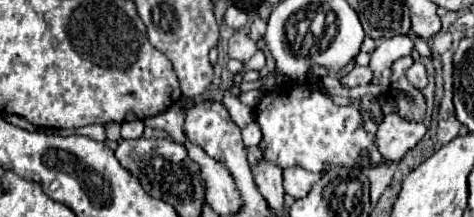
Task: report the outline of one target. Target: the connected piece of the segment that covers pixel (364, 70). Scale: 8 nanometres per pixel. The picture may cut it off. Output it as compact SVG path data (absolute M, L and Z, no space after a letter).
M355 66L348 75L342 77L342 83L348 87L356 85L368 85L372 81L372 71L369 66Z

